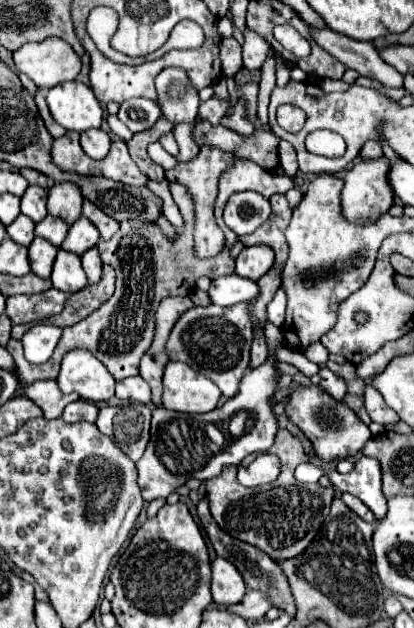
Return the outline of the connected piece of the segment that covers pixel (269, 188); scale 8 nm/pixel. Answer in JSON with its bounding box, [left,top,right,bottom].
[215,158,295,246]

